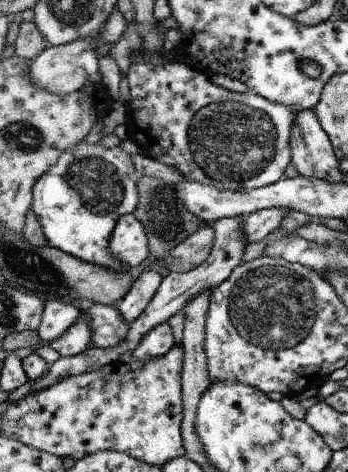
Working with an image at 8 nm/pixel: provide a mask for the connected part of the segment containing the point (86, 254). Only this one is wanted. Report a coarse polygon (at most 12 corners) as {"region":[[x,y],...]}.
{"region":[[78,142],[32,186],[48,245],[128,272],[110,252],[140,204],[131,155]]}

